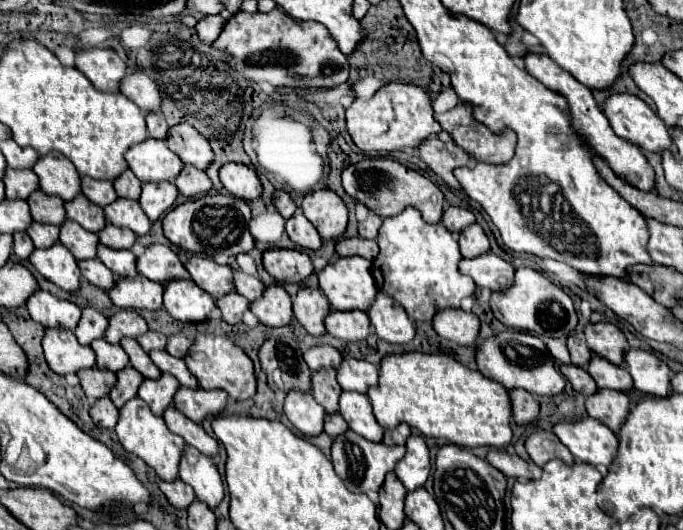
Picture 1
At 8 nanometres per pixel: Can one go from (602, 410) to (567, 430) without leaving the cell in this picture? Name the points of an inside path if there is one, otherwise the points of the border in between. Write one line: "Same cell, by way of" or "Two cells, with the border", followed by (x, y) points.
Two cells, with the border (586, 415), (601, 421), (610, 431), (617, 434)

